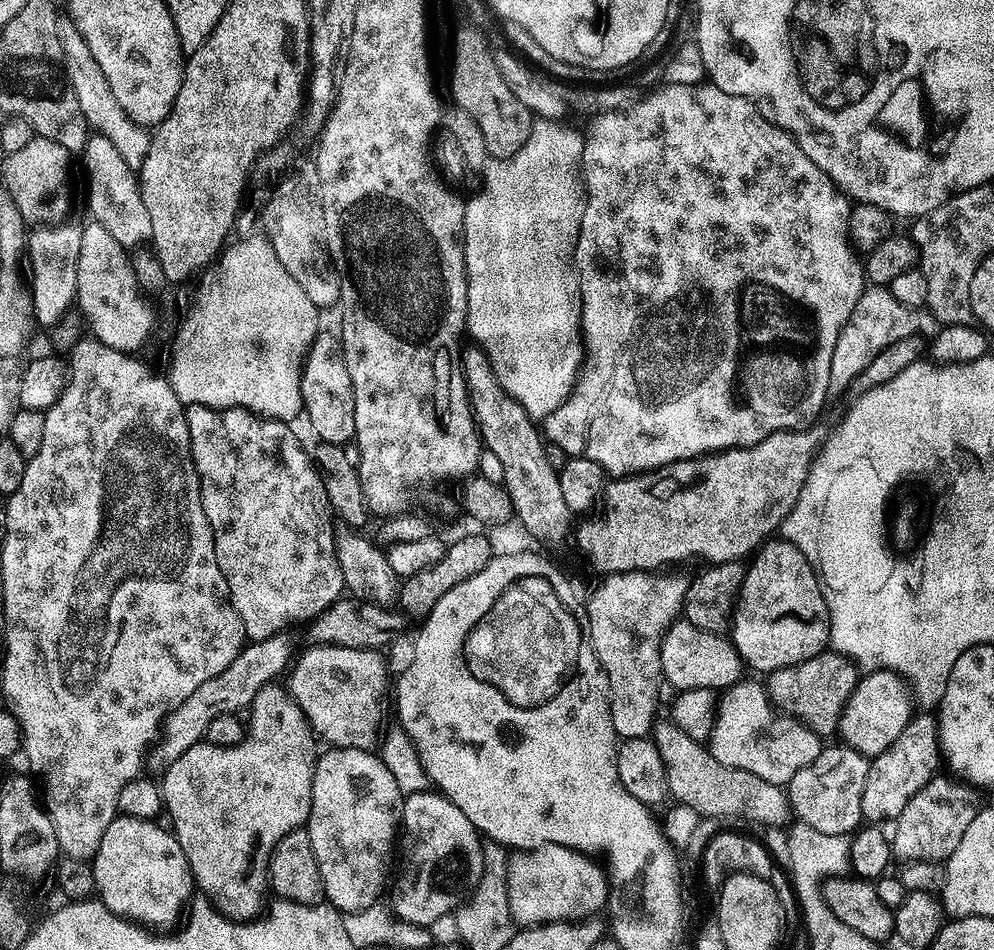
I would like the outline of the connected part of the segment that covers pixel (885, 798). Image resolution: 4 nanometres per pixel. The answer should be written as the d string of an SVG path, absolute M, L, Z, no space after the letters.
M932 714L913 715L912 719L908 721L906 730L902 730L902 734L898 734L898 738L894 738L894 742L889 748L882 750L882 754L871 757L866 774L866 786L862 786L863 819L872 826L884 822L880 820L895 821L896 817L902 814L902 810L906 810L906 802L910 802L910 798L914 798L914 794L918 794L918 790L922 790L922 786L929 784L933 776L937 775L939 768L936 767L939 764L942 764L942 753L937 717Z

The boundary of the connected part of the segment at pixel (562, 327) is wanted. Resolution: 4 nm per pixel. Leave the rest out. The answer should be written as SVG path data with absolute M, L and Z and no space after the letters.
M536 118L532 121L532 133L530 138L526 138L526 146L518 150L505 160L489 159L482 169L484 176L484 189L471 201L464 205L464 261L468 271L468 318L466 321L466 332L473 336L475 343L488 356L488 361L492 364L494 374L498 382L526 410L526 414L531 416L533 421L543 422L562 402L568 400L568 395L572 392L573 385L576 384L576 377L580 370L580 365L584 359L584 341L582 339L582 329L580 319L582 318L582 290L580 289L580 275L576 273L574 267L574 257L576 254L576 243L580 233L580 223L584 213L584 201L586 193L584 190L584 177L580 166L580 159L584 153L584 136L576 133L574 129L567 128L564 122L545 120Z

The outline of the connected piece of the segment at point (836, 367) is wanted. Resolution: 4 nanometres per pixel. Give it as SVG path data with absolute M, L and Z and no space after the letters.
M884 286L865 287L862 298L858 298L858 306L854 306L854 314L842 326L842 334L838 334L838 346L834 346L834 358L830 361L829 393L847 393L856 375L862 374L869 362L878 357L892 342L914 335L921 331L924 324L923 311L902 306L898 298L894 298L891 290Z

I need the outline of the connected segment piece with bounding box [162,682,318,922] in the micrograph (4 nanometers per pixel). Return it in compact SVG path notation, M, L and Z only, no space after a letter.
M276 682L264 684L262 690L258 690L258 694L250 705L252 717L246 720L246 735L240 744L224 747L201 742L190 746L190 750L186 750L177 760L173 760L167 765L169 768L165 770L164 782L162 781L163 807L166 809L166 814L168 812L169 818L172 819L171 827L174 829L178 846L182 846L182 854L186 854L186 862L192 871L195 887L207 896L228 919L237 922L247 922L261 915L266 904L264 888L266 892L269 887L268 863L272 857L272 851L278 846L278 842L282 842L282 838L286 838L286 834L290 834L295 828L304 828L307 825L308 815L312 809L312 783L318 755L318 747L316 748L318 740L312 731L311 724L304 716L304 711L293 700L292 693L288 691L287 687L280 685L279 688L278 685L279 683Z

